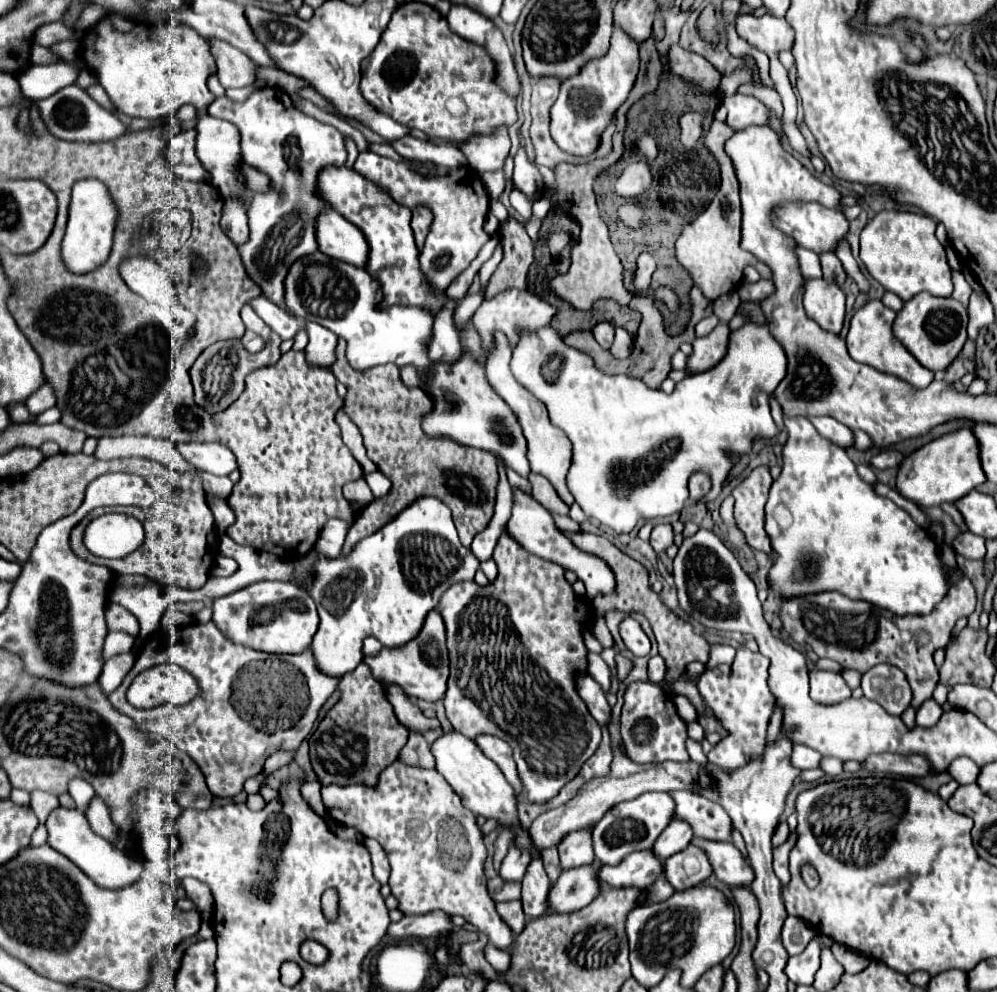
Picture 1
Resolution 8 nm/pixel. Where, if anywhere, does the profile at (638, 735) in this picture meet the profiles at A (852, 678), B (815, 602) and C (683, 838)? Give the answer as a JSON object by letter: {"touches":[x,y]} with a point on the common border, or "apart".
{"A":"apart","B":"apart","C":"apart"}

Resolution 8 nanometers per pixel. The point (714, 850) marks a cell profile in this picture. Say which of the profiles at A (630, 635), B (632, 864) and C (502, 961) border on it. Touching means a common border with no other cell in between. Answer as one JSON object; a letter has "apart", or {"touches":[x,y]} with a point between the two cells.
{"A":"apart","B":"apart","C":"apart"}

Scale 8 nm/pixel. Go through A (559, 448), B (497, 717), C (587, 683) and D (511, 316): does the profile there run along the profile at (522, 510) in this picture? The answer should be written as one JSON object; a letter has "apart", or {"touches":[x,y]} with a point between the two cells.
{"A":"apart","B":{"touches":[534,553]},"C":"apart","D":"apart"}

